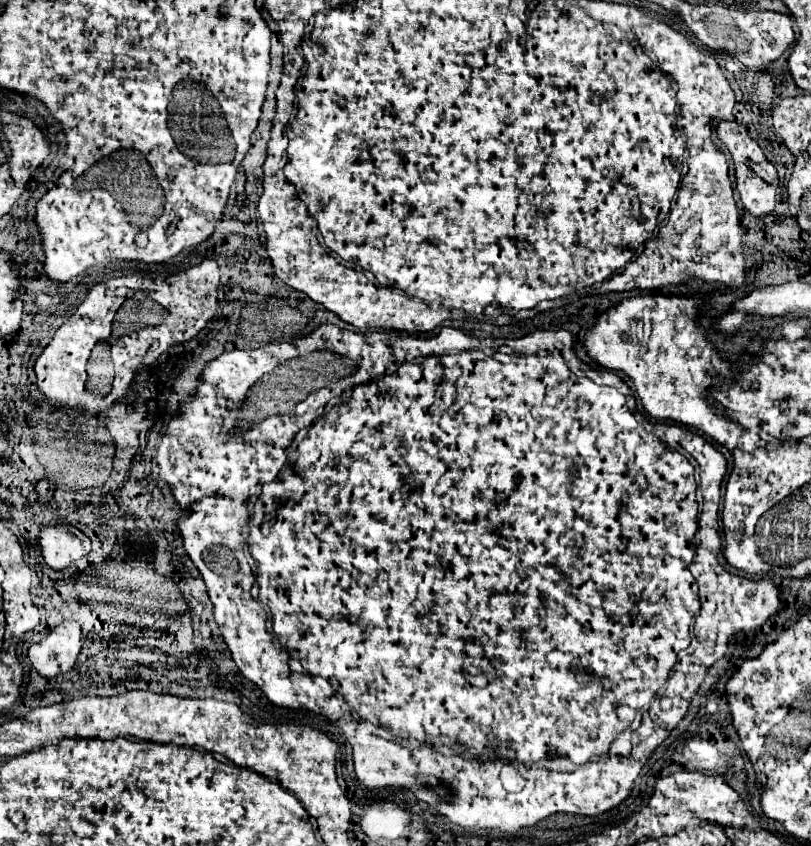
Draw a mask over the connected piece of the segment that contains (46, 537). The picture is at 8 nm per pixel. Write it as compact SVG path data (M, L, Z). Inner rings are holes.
M54 524L40 532L38 544L42 558L52 570L64 570L74 560L90 552L90 538L68 524Z

